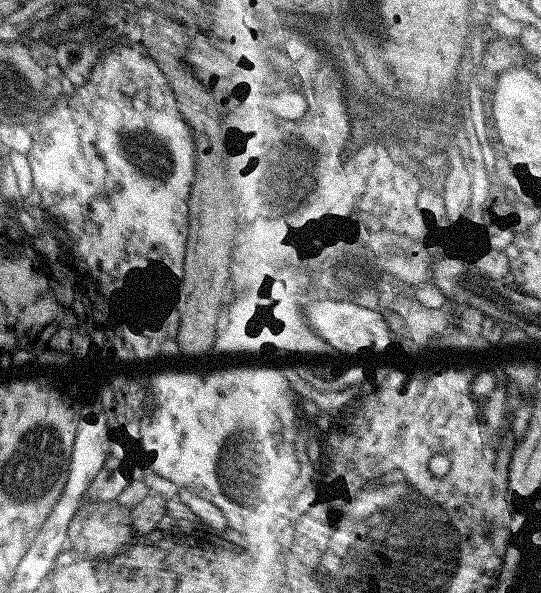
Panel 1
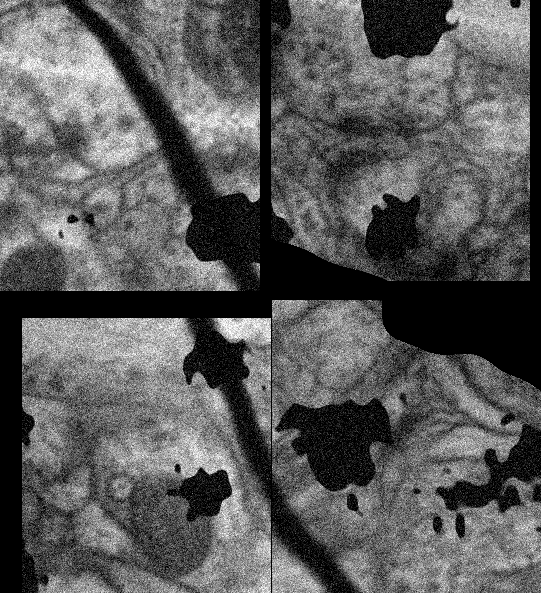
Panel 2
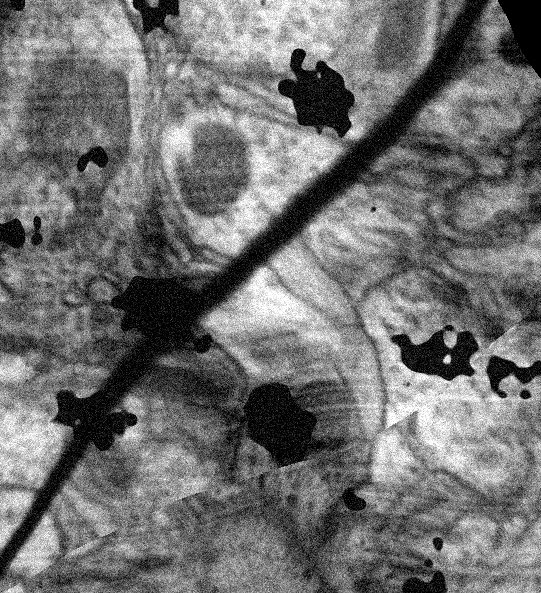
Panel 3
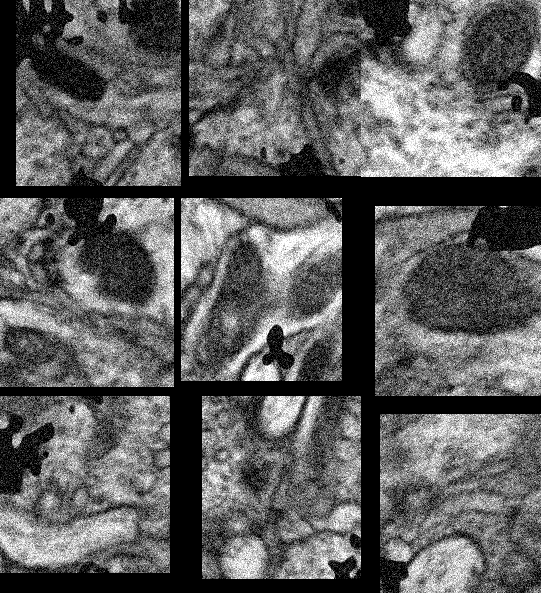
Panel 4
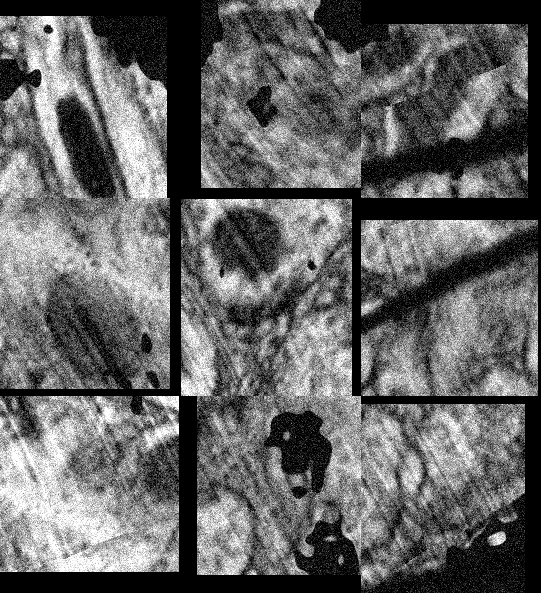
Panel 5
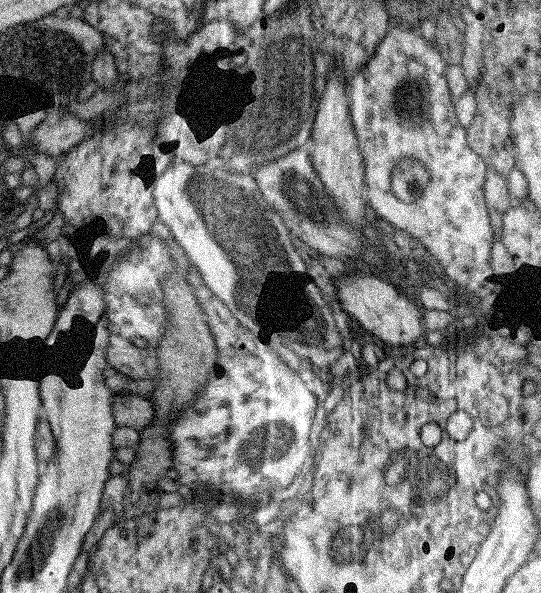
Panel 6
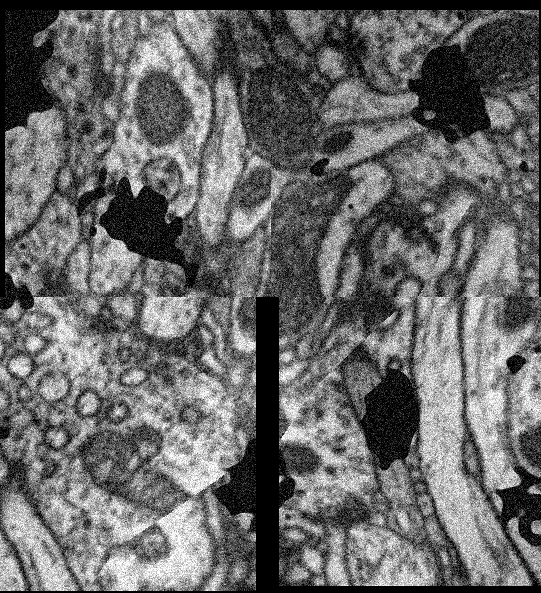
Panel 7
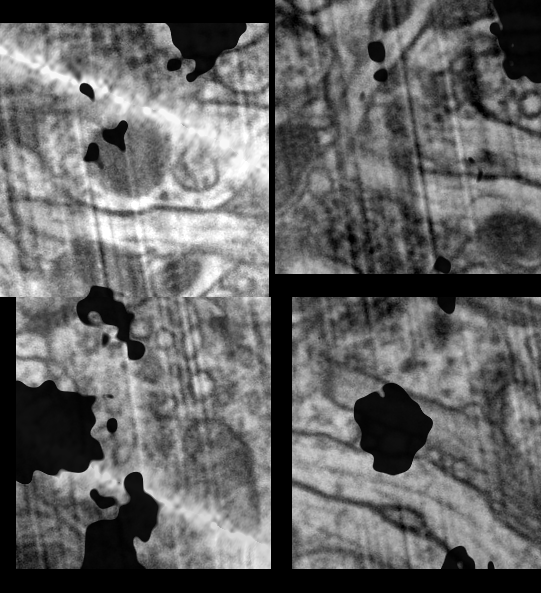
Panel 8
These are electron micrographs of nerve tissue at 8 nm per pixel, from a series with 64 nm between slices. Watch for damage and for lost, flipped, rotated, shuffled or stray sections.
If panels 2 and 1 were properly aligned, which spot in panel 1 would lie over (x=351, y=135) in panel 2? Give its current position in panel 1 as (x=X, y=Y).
(x=46, y=231)

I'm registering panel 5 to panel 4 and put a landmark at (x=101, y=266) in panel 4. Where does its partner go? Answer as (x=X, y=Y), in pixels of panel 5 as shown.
(x=247, y=261)

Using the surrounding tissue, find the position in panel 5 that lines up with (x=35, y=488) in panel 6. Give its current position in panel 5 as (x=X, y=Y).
(x=90, y=89)

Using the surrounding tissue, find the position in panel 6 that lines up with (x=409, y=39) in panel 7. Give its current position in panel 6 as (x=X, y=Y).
(x=143, y=22)

